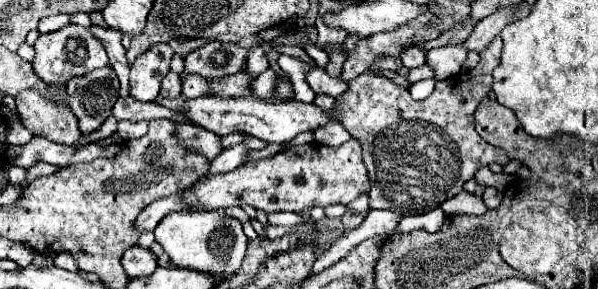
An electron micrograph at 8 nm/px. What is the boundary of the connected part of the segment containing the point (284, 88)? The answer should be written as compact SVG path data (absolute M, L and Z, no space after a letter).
M277 77L277 83L275 83L275 97L273 99L263 99L263 101L271 101L271 103L285 103L285 101L291 101L295 95L293 95L293 85L289 79L285 77Z

